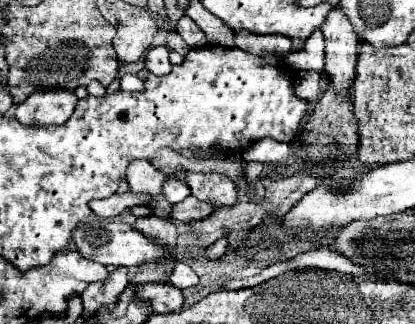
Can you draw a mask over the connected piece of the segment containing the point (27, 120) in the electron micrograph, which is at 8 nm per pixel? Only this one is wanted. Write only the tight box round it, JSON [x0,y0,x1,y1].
[16,91,76,125]

